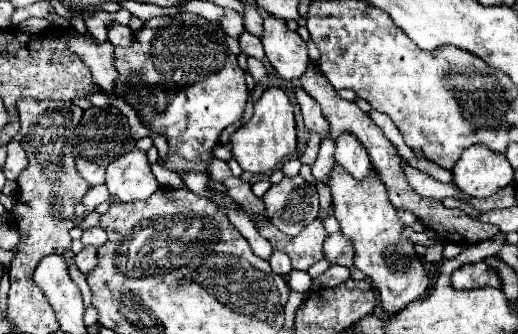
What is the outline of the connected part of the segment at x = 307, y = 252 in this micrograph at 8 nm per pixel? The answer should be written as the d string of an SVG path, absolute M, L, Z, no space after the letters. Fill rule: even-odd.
M319 218L297 236L285 236L269 222L259 222L257 230L271 242L273 248L287 252L293 268L297 270L307 270L311 264L323 260L323 240L327 238L327 232Z

